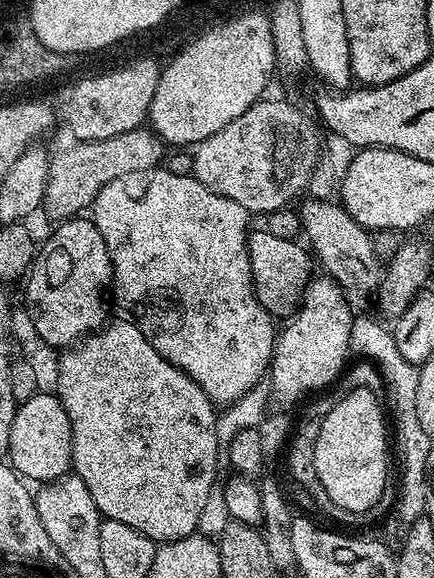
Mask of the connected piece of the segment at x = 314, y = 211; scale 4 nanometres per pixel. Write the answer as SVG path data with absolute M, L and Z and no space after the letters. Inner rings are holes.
M310 199L303 206L298 206L297 212L303 221L303 233L311 240L309 249L323 265L335 265L329 270L329 276L343 288L348 303L356 310L363 311L367 300L372 300L378 290L381 276L381 261L375 250L375 241L370 232L362 229L354 219L346 213L342 204L331 199Z

